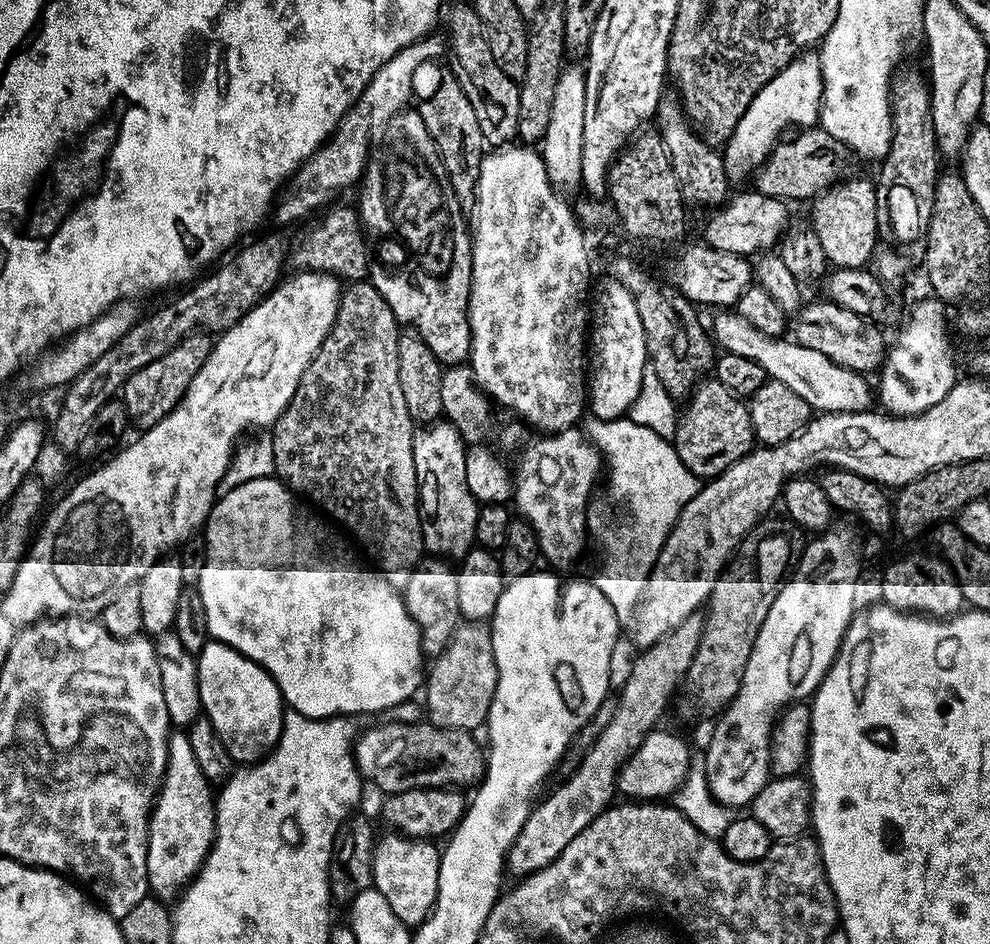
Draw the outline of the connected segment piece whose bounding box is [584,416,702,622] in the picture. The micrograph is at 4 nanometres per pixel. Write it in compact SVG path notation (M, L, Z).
M592 416L587 420L585 435L599 449L606 465L606 480L608 476L608 486L588 501L585 512L587 535L600 546L608 562L594 583L610 606L614 606L618 619L628 622L670 530L686 502L700 492L702 484L694 473L686 470L675 447L654 434L654 430L638 425L627 416L617 420Z

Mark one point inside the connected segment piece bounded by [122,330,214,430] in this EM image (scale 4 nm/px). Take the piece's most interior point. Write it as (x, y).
(150, 394)

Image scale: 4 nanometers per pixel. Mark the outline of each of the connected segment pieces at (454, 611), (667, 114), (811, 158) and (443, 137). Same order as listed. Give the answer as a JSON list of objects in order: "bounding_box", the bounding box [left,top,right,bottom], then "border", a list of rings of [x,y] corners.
[{"bounding_box":[402,558,462,658],"border":[[[424,558],[408,573],[408,579],[403,581],[402,595],[404,605],[414,618],[420,631],[420,649],[425,657],[435,658],[446,650],[450,638],[456,632],[456,625],[461,623],[462,617],[458,606],[456,577],[457,569],[444,558]]]},{"bounding_box":[654,90,730,208],"border":[[[668,90],[660,96],[654,120],[655,123],[658,122],[656,126],[671,158],[674,176],[678,179],[684,200],[689,205],[714,206],[713,208],[723,205],[730,194],[730,191],[728,192],[730,181],[728,171],[725,170],[723,155],[693,131],[691,121],[685,115],[679,95],[675,91]]]},{"bounding_box":[755,126,849,202],"border":[[[819,126],[803,129],[799,134],[801,136],[789,144],[777,143],[767,160],[756,169],[755,191],[785,202],[793,202],[792,200],[812,202],[816,197],[824,195],[829,188],[836,187],[849,175],[848,145],[838,142],[838,138],[834,138],[826,129]]]},{"bounding_box":[418,79,486,206],"border":[[[447,79],[418,105],[418,111],[430,138],[434,138],[434,146],[442,158],[454,194],[461,205],[468,206],[476,198],[478,170],[486,155],[486,145],[482,130],[478,127],[478,118],[474,115],[474,106],[470,106],[470,98],[466,98],[456,79]]]}]

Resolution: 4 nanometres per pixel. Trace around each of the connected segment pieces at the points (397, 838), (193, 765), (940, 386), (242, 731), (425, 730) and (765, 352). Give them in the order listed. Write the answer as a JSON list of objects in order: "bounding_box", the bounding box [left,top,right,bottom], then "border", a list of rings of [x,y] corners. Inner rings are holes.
[{"bounding_box":[372,834,441,926],"border":[[[399,834],[381,835],[372,854],[374,874],[372,883],[390,902],[390,910],[398,914],[403,924],[418,926],[427,920],[436,904],[438,894],[438,870],[440,869],[441,849],[435,848],[428,838],[413,838]]]},{"bounding_box":[148,735,216,902],"border":[[[187,735],[168,738],[164,783],[148,817],[148,886],[157,900],[172,902],[192,883],[216,839],[214,788],[202,774]]]},{"bounding_box":[878,298,958,416],"border":[[[931,298],[932,300],[920,300],[912,308],[912,313],[908,316],[908,321],[904,324],[904,329],[900,332],[900,337],[896,340],[896,345],[889,347],[886,352],[886,359],[879,369],[878,377],[880,376],[880,388],[878,384],[878,400],[880,400],[884,405],[882,405],[883,411],[885,413],[891,414],[893,416],[918,416],[921,412],[925,412],[930,406],[934,406],[938,402],[942,402],[942,398],[946,398],[946,394],[950,394],[950,390],[958,383],[958,375],[956,376],[956,364],[952,361],[952,344],[948,341],[948,324],[944,321],[944,308],[946,308],[945,301],[939,298]]]},{"bounding_box":[196,642,286,766],"border":[[[209,642],[198,653],[196,665],[203,715],[222,738],[233,761],[251,766],[263,760],[279,742],[284,728],[286,705],[274,678],[249,656],[219,642]]]},{"bounding_box":[354,722,486,794],"border":[[[417,722],[414,724],[376,724],[373,728],[368,728],[359,733],[354,741],[354,755],[356,766],[360,770],[360,775],[365,781],[377,784],[384,791],[384,794],[393,792],[405,792],[415,788],[455,788],[457,790],[467,789],[467,784],[471,786],[479,785],[484,779],[486,767],[486,752],[475,740],[473,733],[467,728],[435,728],[427,722]]]},{"bounding_box":[710,310,874,413],"border":[[[735,310],[717,312],[720,313],[713,318],[712,326],[710,324],[713,341],[724,352],[742,354],[742,358],[758,362],[758,366],[762,366],[771,379],[782,382],[782,386],[790,386],[790,390],[794,390],[794,394],[798,394],[798,398],[806,401],[817,413],[866,412],[873,407],[874,388],[868,385],[867,375],[838,366],[838,362],[830,362],[826,354],[818,354],[818,350],[810,350],[810,346],[802,346],[788,338],[762,334]]]}]

